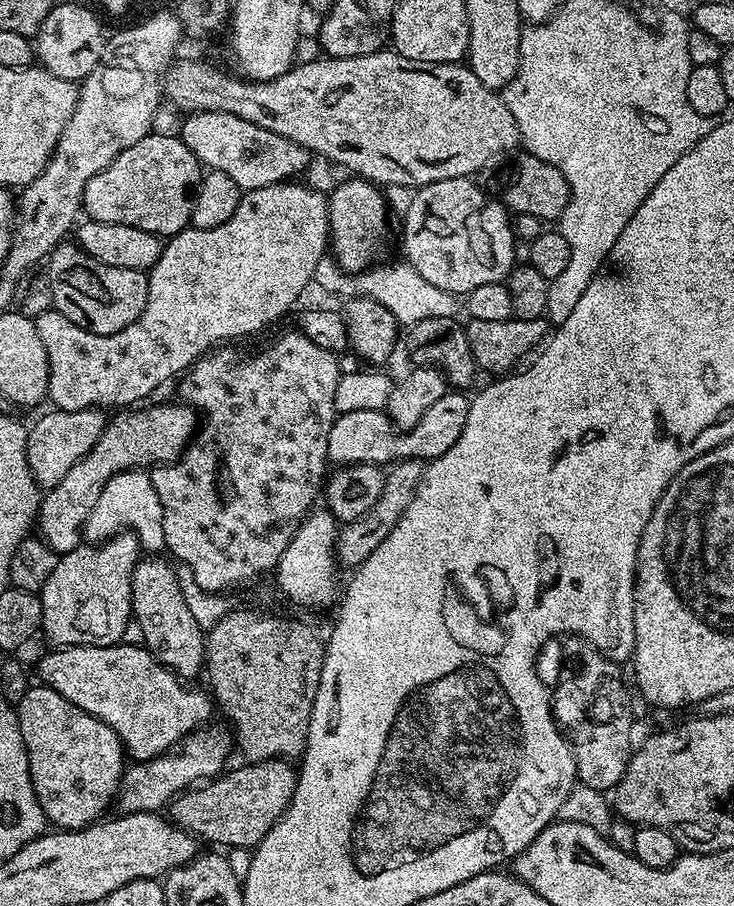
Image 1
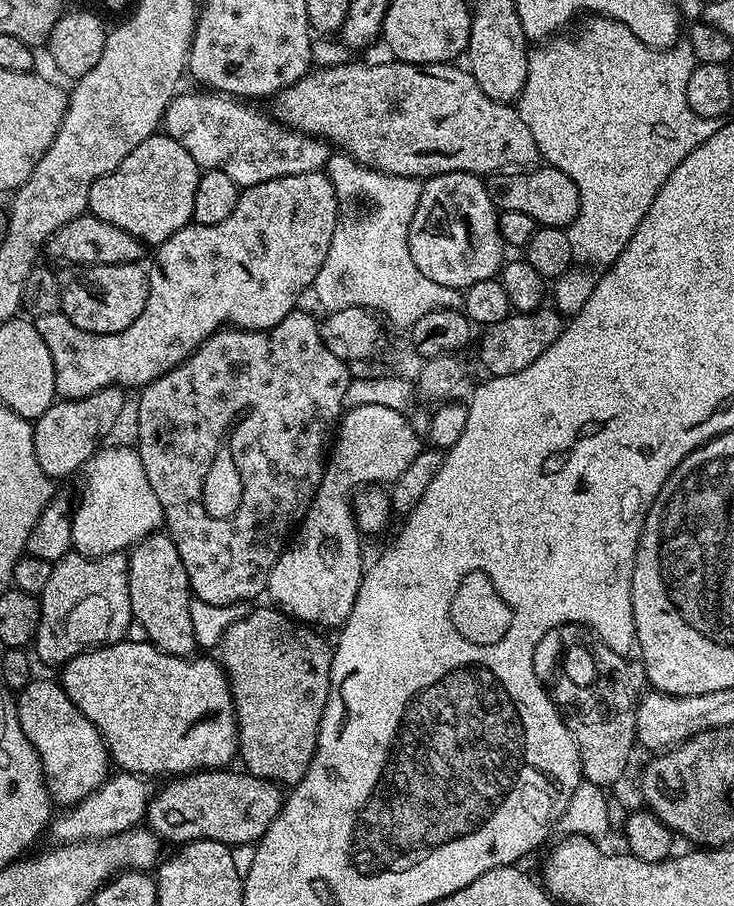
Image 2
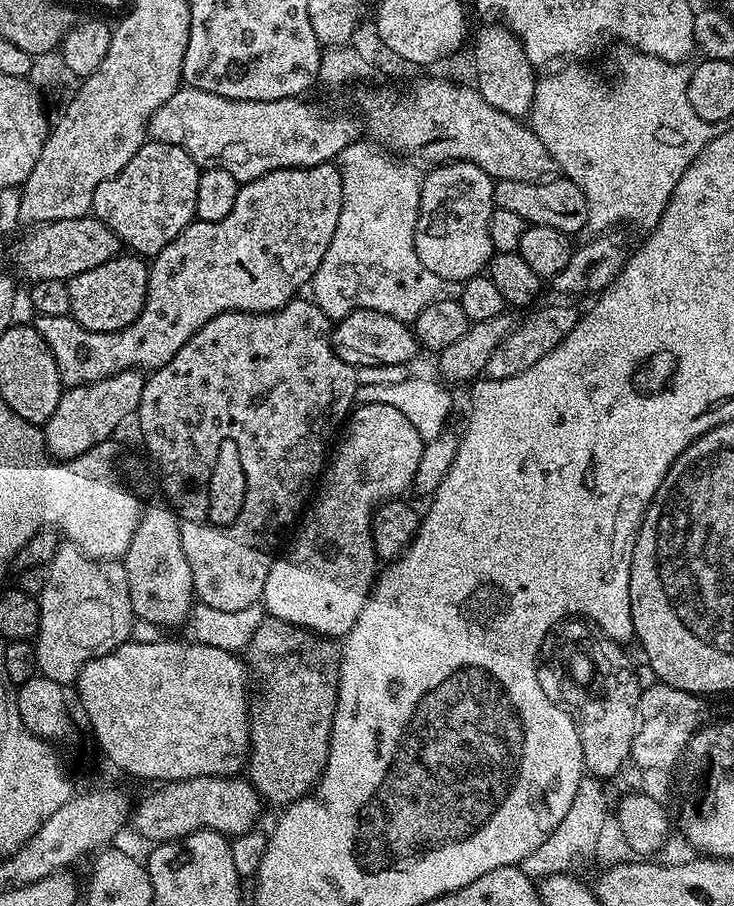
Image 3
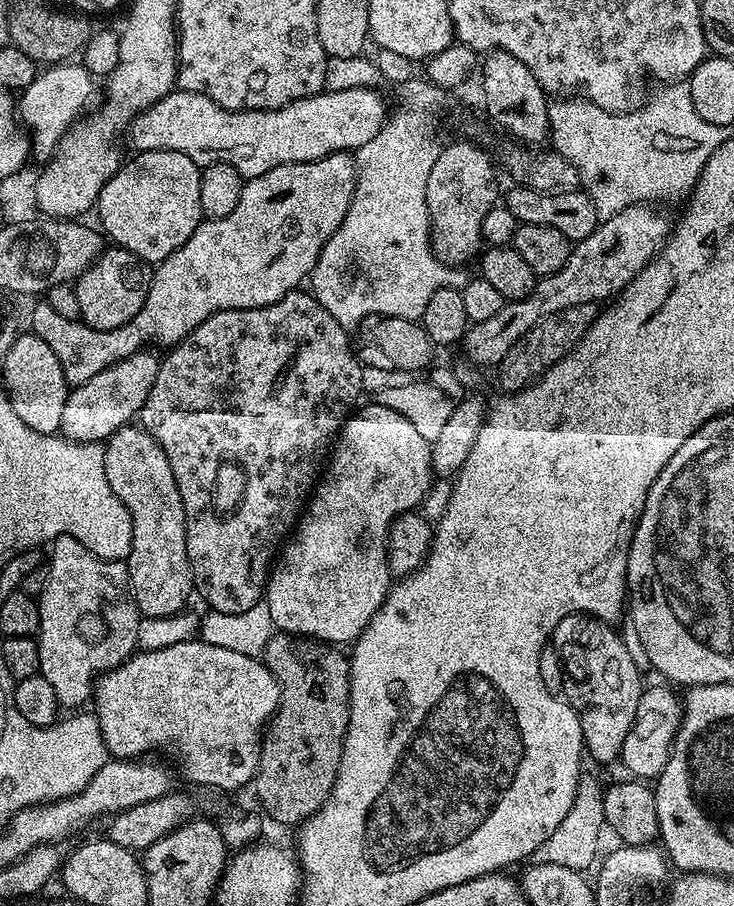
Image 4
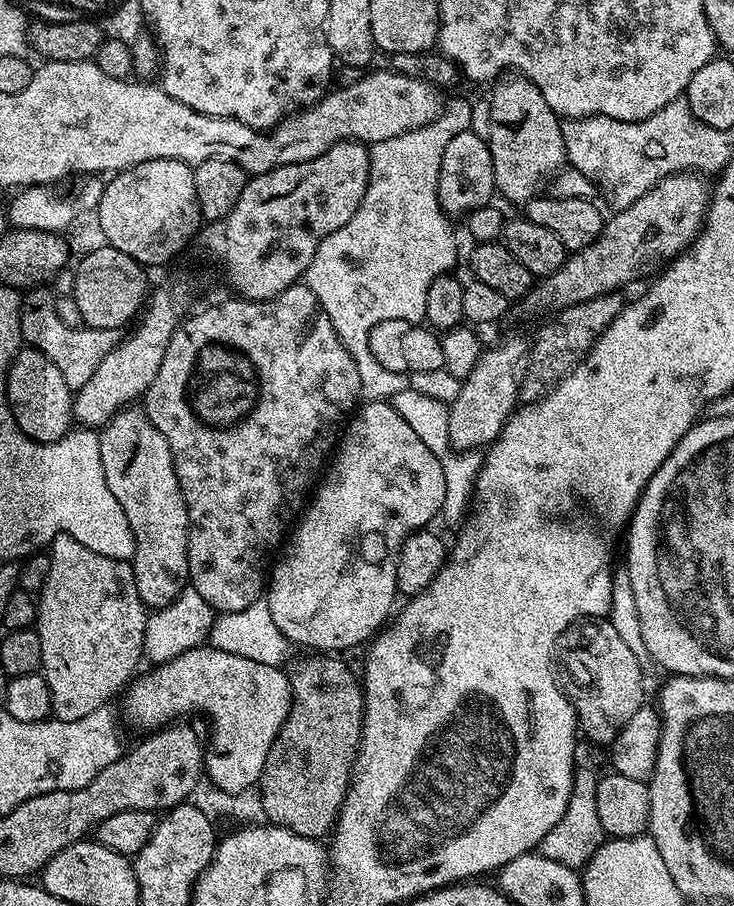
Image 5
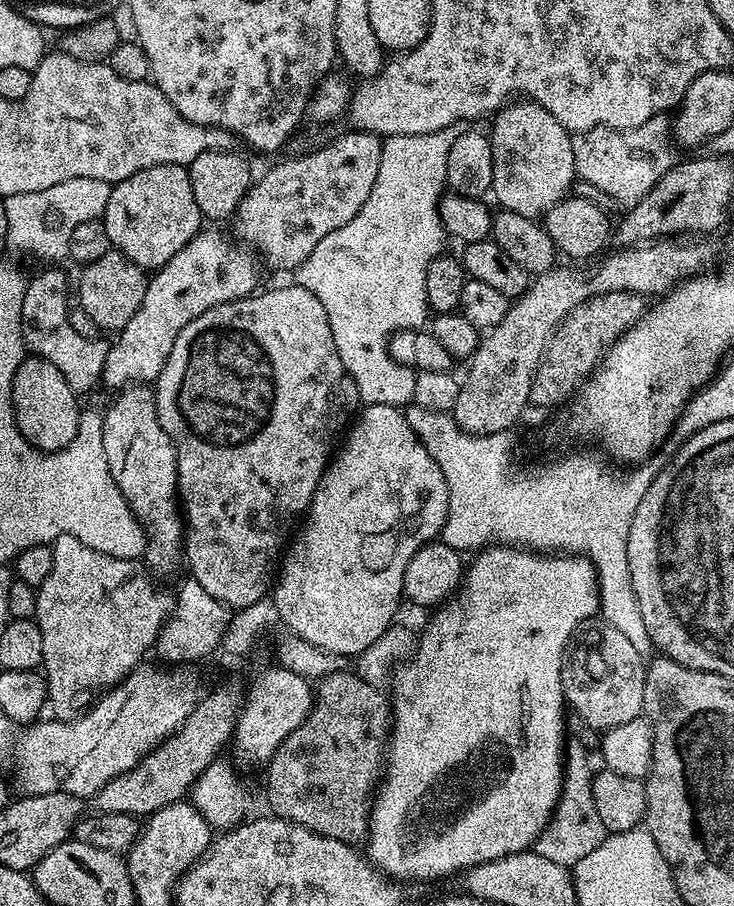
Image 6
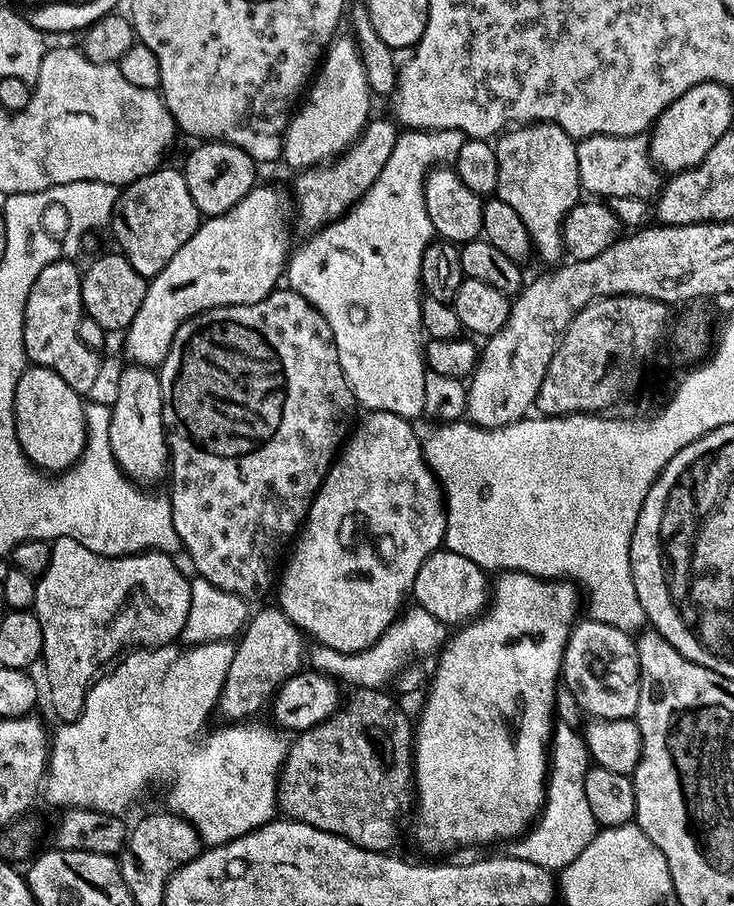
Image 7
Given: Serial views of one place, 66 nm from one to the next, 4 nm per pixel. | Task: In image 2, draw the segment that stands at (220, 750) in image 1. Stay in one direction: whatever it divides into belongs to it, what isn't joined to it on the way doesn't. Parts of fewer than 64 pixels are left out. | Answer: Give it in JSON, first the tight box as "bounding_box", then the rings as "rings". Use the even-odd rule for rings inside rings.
{"bounding_box":[50,771,154,844],"rings":[[[117,771],[109,775],[103,786],[94,790],[86,799],[71,805],[55,817],[50,824],[53,841],[62,844],[77,844],[79,840],[105,840],[119,832],[128,832],[137,827],[148,815],[148,803],[152,801],[154,788],[142,776],[133,772]],[[60,816],[60,817],[59,817]]]}

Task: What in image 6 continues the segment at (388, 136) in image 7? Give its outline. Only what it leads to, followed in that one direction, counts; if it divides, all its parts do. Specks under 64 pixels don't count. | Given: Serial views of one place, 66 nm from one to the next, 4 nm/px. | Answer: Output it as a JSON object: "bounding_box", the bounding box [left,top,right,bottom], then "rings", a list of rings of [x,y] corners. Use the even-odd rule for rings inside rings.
{"bounding_box":[231,131,384,268],"rings":[[[347,131],[305,156],[274,165],[242,198],[231,221],[235,239],[255,250],[265,265],[299,268],[330,230],[346,226],[362,210],[366,198],[370,198],[374,178],[378,178],[378,165],[382,163],[384,140],[372,132]]]}

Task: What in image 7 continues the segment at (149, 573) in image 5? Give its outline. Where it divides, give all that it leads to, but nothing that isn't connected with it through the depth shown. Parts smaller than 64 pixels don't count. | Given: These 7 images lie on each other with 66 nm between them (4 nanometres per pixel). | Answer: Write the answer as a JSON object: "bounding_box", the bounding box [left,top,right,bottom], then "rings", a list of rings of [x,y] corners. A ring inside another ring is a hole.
{"bounding_box":[110,363,170,486],"rings":[[[129,363],[128,369],[120,376],[120,381],[116,384],[116,401],[111,401],[112,417],[110,418],[110,448],[114,450],[114,458],[118,462],[118,466],[124,471],[125,476],[137,486],[152,486],[148,484],[156,484],[160,479],[167,477],[170,472],[170,457],[168,455],[168,436],[164,432],[164,415],[162,415],[162,382],[160,381],[160,373],[156,368],[144,368],[141,364]]]}

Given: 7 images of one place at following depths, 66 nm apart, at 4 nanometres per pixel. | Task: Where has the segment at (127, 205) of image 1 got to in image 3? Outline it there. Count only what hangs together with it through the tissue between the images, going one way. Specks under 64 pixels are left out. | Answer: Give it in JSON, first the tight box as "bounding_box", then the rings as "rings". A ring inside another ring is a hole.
{"bounding_box":[91,142,199,258],"rings":[[[146,142],[118,174],[106,178],[93,194],[91,215],[114,230],[121,245],[144,258],[162,251],[196,219],[199,164],[173,144]]]}

